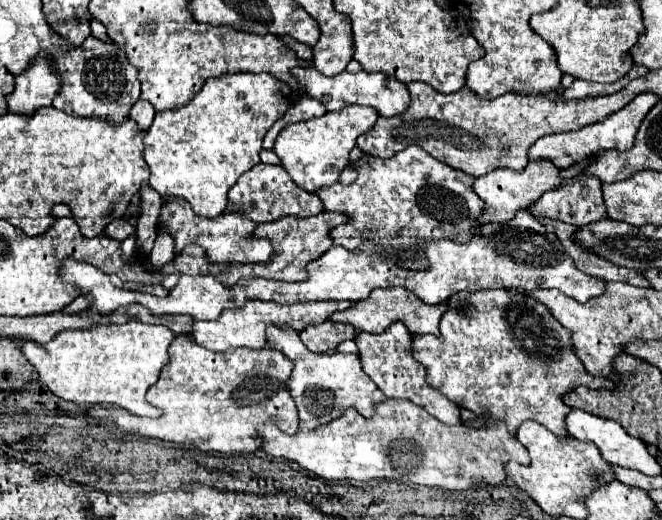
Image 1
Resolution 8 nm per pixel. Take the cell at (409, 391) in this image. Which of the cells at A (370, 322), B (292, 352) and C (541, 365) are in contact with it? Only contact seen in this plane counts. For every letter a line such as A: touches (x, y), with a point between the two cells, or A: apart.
A: touches (387, 327)
B: touches (370, 377)
C: touches (426, 378)

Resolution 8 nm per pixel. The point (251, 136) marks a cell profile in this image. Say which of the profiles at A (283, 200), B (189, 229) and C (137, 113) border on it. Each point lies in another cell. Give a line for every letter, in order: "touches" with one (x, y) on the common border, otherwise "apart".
A: touches (236, 181)
B: touches (192, 208)
C: touches (152, 121)

